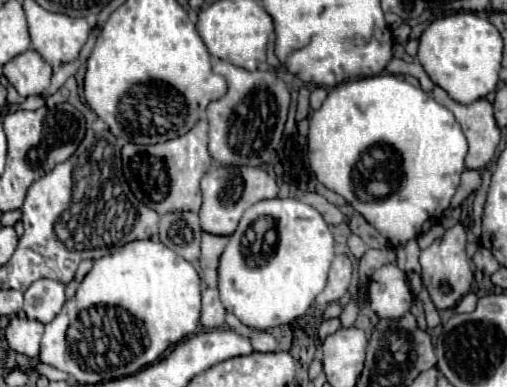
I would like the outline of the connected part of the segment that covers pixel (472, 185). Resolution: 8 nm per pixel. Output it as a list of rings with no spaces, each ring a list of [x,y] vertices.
[[[465,169],[463,175],[461,175],[461,185],[459,185],[459,189],[457,189],[457,193],[451,201],[451,207],[459,207],[473,191],[479,189],[479,185],[481,185],[481,173]]]

